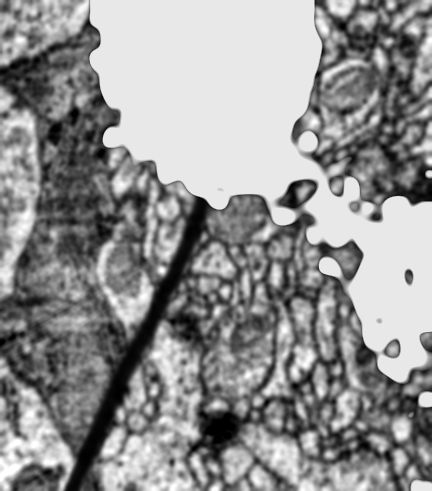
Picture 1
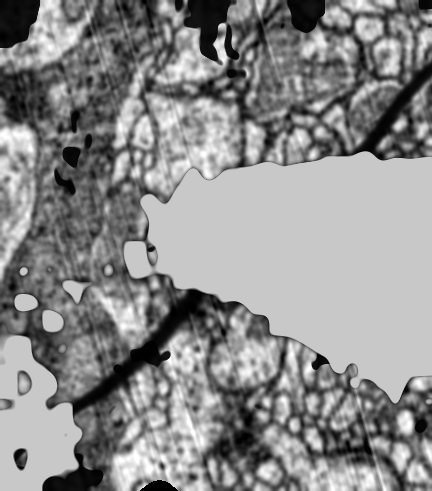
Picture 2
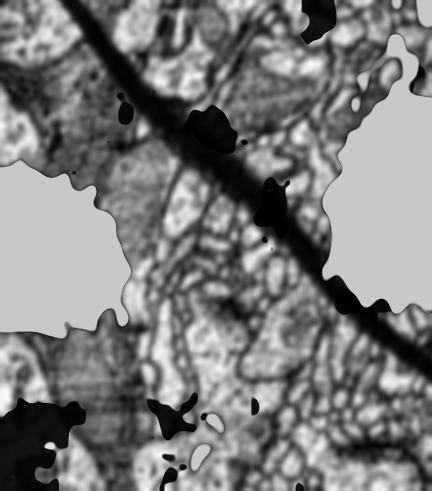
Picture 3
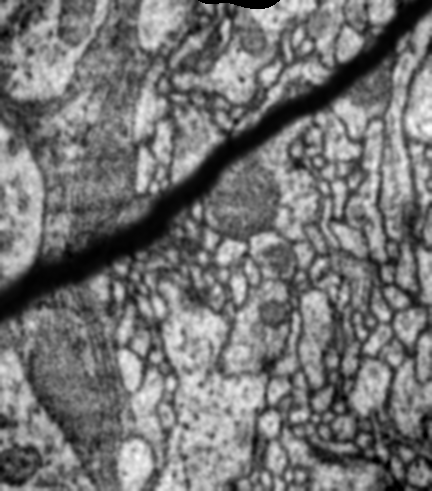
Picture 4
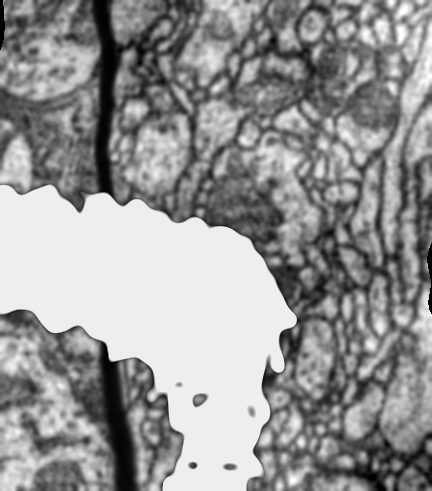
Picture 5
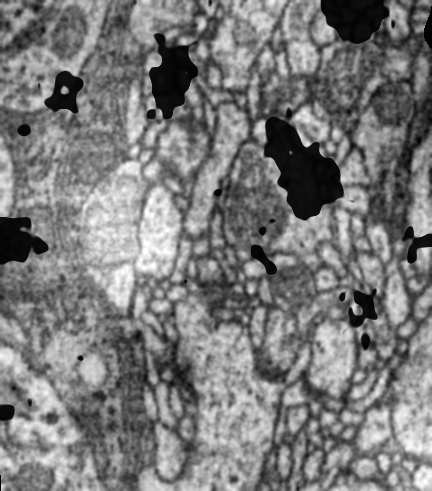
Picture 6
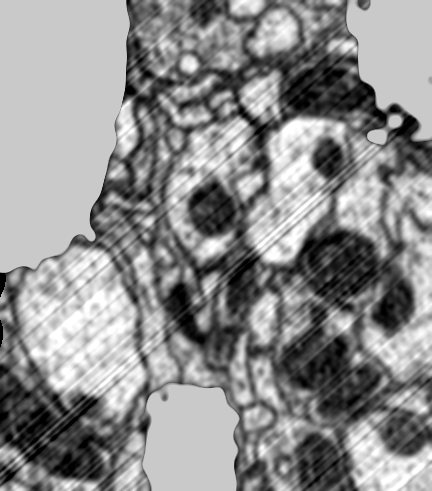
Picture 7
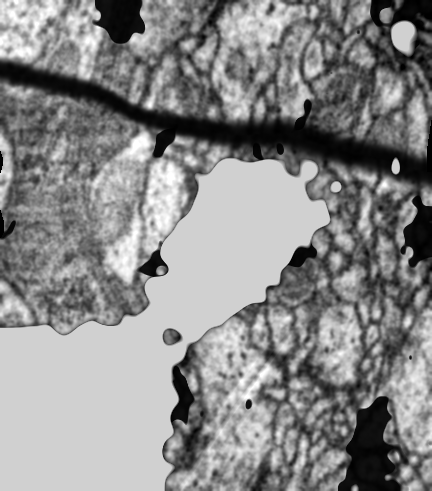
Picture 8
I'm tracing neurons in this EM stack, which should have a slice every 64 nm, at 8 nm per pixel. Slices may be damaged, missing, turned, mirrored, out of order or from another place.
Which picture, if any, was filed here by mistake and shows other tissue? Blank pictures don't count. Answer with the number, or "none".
7

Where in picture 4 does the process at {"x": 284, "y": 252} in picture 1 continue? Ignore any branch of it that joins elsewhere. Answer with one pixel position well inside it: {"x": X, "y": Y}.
{"x": 305, "y": 252}

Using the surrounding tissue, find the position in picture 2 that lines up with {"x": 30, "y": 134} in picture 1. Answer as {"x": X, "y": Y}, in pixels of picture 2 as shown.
{"x": 29, "y": 138}

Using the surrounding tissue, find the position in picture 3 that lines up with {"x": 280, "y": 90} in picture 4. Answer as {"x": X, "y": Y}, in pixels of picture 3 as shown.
{"x": 237, "y": 88}

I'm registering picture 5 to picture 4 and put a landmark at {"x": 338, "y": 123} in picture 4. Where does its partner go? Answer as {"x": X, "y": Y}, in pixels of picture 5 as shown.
{"x": 341, "y": 145}

